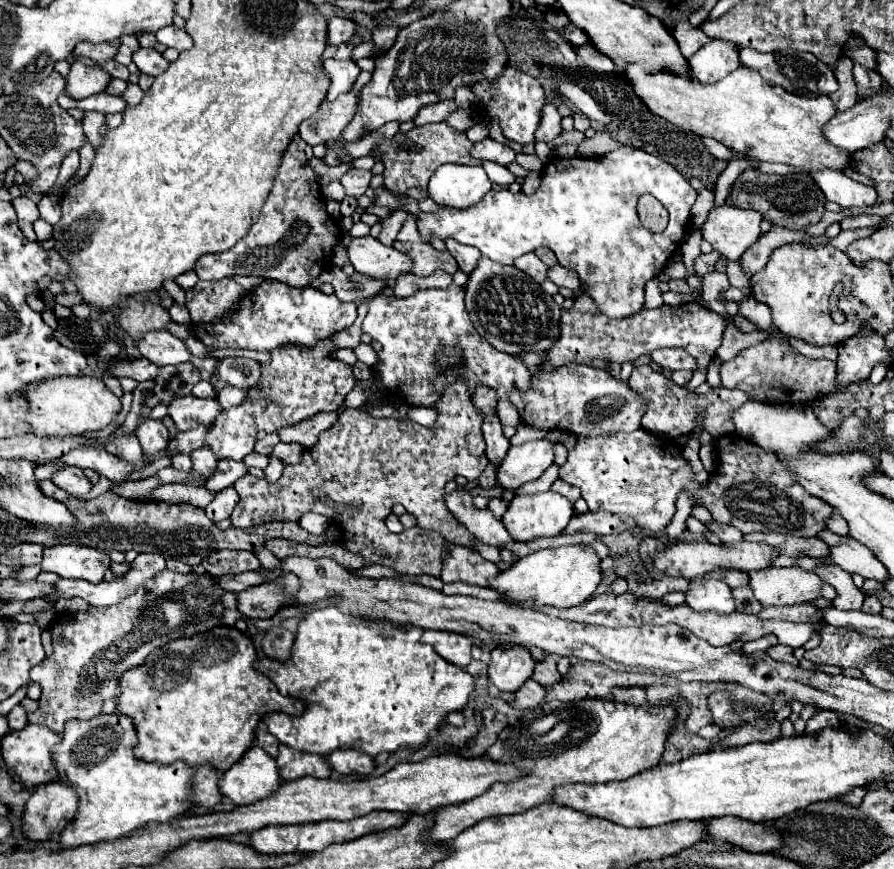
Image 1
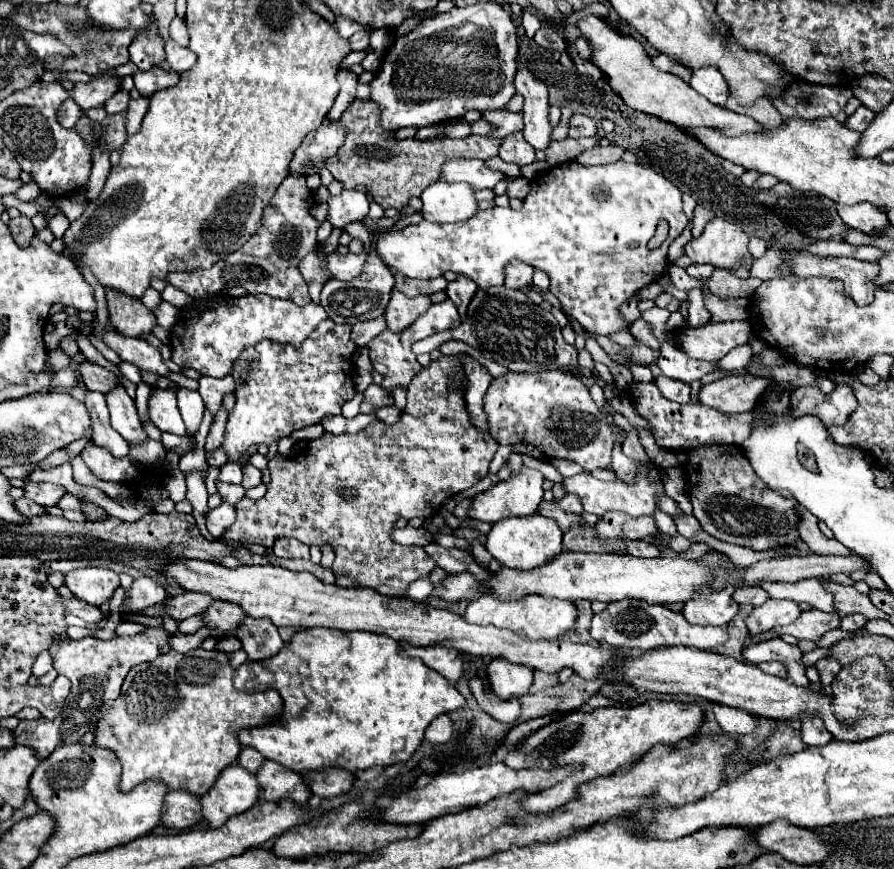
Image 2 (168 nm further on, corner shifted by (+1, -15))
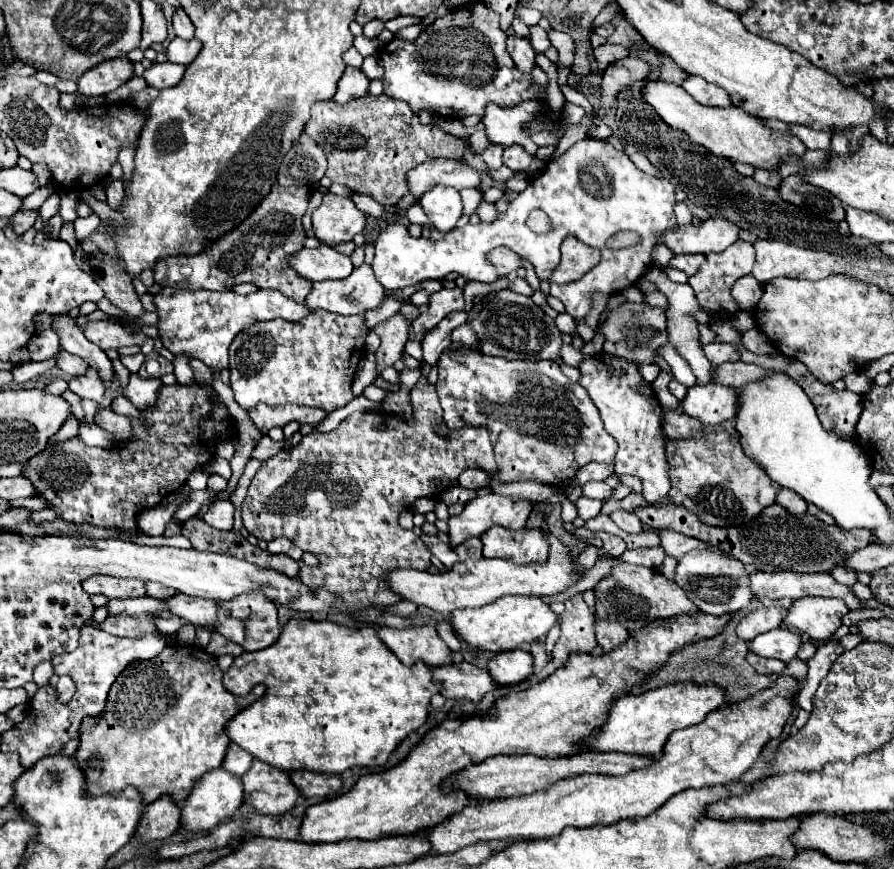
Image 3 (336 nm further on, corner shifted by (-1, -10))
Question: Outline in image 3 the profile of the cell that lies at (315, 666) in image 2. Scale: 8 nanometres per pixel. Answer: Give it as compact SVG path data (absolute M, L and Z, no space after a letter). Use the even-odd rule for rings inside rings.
M291 618L285 628L281 630L279 640L259 652L245 652L243 656L235 658L233 666L225 672L223 684L227 686L227 690L231 692L249 692L255 684L265 684L267 686L267 694L263 698L259 698L257 702L253 702L249 708L241 710L225 728L227 736L231 738L231 742L239 744L241 748L245 748L247 752L251 752L255 758L269 762L271 766L277 766L285 772L293 772L293 770L313 770L313 772L325 772L325 774L343 774L347 768L355 768L355 766L365 766L365 768L375 768L375 766L385 766L387 758L391 756L391 752L409 736L409 732L417 730L421 724L425 724L427 714L429 714L429 702L435 694L441 692L441 682L435 682L431 678L431 668L417 660L411 666L405 666L389 648L387 644L377 636L377 630L371 626L337 626L335 622L313 622L313 620L299 620L299 618Z

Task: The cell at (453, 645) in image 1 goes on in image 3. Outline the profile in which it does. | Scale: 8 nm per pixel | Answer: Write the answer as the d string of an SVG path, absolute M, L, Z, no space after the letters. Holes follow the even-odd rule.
M419 626L411 630L379 628L377 634L407 666L413 660L423 660L429 666L447 666L453 662L451 648L441 640L435 626Z

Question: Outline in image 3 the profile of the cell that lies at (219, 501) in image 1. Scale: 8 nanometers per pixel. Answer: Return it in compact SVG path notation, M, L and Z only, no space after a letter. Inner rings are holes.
M219 500L219 502L211 504L209 510L201 518L213 528L229 532L233 526L233 514L235 514L235 506L229 500Z

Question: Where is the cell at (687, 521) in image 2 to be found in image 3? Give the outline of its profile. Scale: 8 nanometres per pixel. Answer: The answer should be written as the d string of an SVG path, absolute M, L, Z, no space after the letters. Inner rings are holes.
M595 354L587 356L581 364L581 386L589 392L593 404L597 406L601 420L605 424L605 430L617 440L619 450L615 456L615 474L633 474L643 480L643 496L649 504L673 504L667 494L669 494L669 466L667 466L667 456L665 456L665 438L663 432L659 430L659 400L651 388L649 382L645 382L633 362L625 362L623 358L613 358L607 354Z

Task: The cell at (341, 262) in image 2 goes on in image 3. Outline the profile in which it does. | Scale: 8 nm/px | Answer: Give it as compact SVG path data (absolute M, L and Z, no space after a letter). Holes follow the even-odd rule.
M321 244L315 250L303 248L299 254L291 256L291 266L295 266L295 270L311 282L339 280L347 278L353 272L351 258L325 244Z

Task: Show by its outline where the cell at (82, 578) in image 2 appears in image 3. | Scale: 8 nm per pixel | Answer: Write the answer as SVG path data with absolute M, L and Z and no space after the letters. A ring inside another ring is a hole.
M105 574L89 576L81 582L81 586L89 596L101 594L107 598L131 598L131 596L145 594L143 580L129 580L129 578L117 578L117 576L105 576Z

